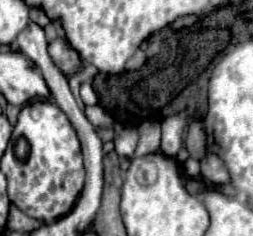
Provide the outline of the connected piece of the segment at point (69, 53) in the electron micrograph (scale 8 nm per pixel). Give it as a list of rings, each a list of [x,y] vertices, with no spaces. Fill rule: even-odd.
[[[56,38],[48,44],[48,54],[52,58],[52,62],[62,70],[62,74],[66,78],[78,74],[84,66],[82,66],[82,60],[80,60],[80,54],[70,46],[68,38]]]

